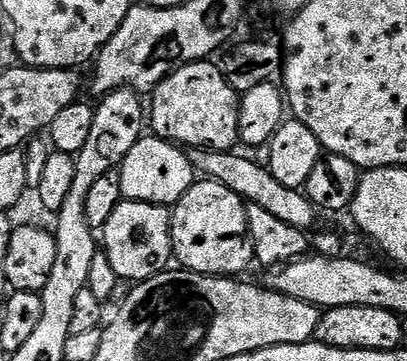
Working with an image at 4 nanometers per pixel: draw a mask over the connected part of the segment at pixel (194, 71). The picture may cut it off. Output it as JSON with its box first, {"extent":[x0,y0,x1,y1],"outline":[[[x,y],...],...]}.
{"extent":[149,61,240,151],"outline":[[[214,61],[190,62],[168,74],[150,95],[149,126],[156,135],[183,148],[234,151],[239,141],[240,94],[227,83]]]}

